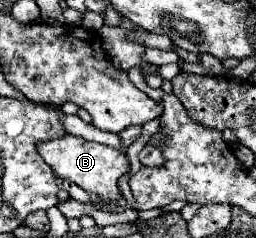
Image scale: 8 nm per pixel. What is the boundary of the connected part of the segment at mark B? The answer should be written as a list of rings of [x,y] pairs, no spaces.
[[[66,134],[62,140],[50,140],[50,144],[38,144],[38,152],[44,158],[44,162],[56,172],[58,178],[72,180],[88,194],[96,194],[98,198],[108,202],[116,202],[122,198],[118,180],[130,170],[130,164],[124,152],[98,142],[86,142],[72,134]]]

